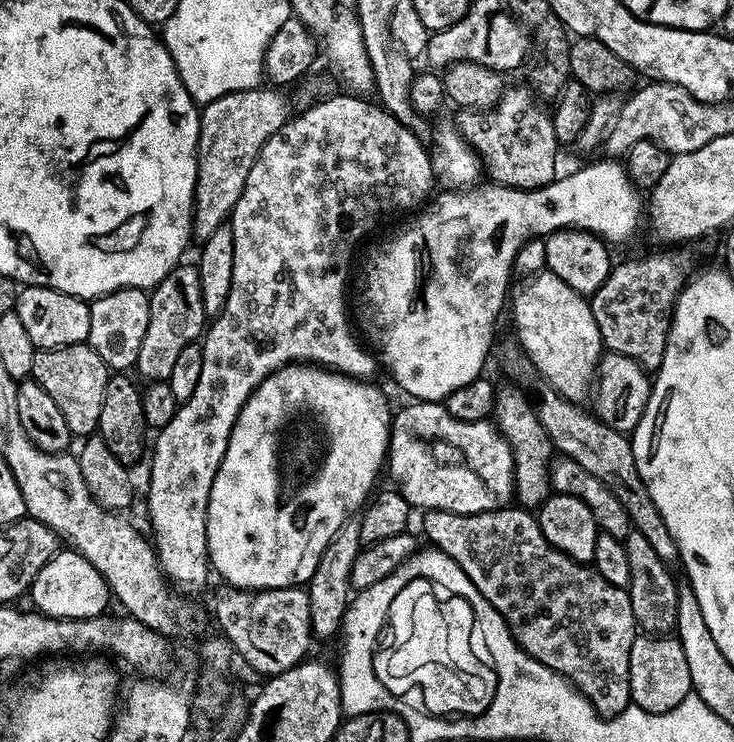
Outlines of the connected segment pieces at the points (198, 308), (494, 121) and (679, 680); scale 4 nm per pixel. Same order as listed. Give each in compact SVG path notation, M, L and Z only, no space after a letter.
M181 263L151 289L148 301L150 322L146 326L146 338L142 338L142 350L138 350L134 368L145 376L145 381L168 381L179 352L185 346L197 343L206 328L206 317L202 310L202 282L198 270L191 263Z
M505 87L502 98L492 108L461 108L454 116L456 131L480 158L487 179L503 188L521 188L527 192L557 179L558 145L552 117L531 87Z
M637 635L634 646L630 646L630 690L631 703L647 712L674 710L678 702L690 695L693 689L689 664L675 635Z

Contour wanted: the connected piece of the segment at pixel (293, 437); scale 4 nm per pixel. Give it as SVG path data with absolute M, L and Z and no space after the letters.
M287 364L285 368L271 372L252 391L251 398L242 406L232 427L230 442L226 446L226 454L222 458L222 466L218 466L214 486L210 486L206 534L208 535L208 559L215 575L217 572L224 579L221 581L225 585L249 590L307 585L308 579L318 566L318 558L322 558L322 550L326 550L330 538L334 538L334 534L348 521L349 516L353 515L373 495L374 489L377 487L377 485L375 486L376 475L379 474L380 468L382 472L386 464L392 418L393 413L388 412L387 398L372 385L372 382L342 376L323 366L310 364Z

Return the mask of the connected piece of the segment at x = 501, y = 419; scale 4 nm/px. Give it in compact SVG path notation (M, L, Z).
M520 386L501 387L496 393L496 410L494 423L506 438L512 451L514 462L514 500L519 507L529 510L539 509L552 492L552 461L554 449L542 422L538 422L538 414L533 401L524 397L525 389Z

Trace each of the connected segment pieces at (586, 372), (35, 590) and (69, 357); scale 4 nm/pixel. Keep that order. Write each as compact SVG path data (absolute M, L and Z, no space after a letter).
M547 270L525 279L512 296L512 320L520 339L523 355L532 361L543 383L559 396L577 402L589 395L596 378L596 366L605 351L598 326L594 322L591 303L579 296L558 274Z
M58 550L53 554L50 562L38 570L30 589L31 596L31 607L35 611L59 620L89 620L92 616L102 616L108 600L110 604L108 584L102 574L75 550Z
M87 343L83 344L67 344L61 348L42 348L34 354L34 366L32 367L31 379L38 382L38 386L42 386L42 390L46 390L46 394L50 394L50 399L58 405L58 410L62 414L62 418L66 418L66 426L71 430L73 437L87 438L98 429L98 418L102 415L102 397L106 394L106 382L110 375L110 369L107 364L102 362L102 358L98 358L98 354L93 348L88 347Z

